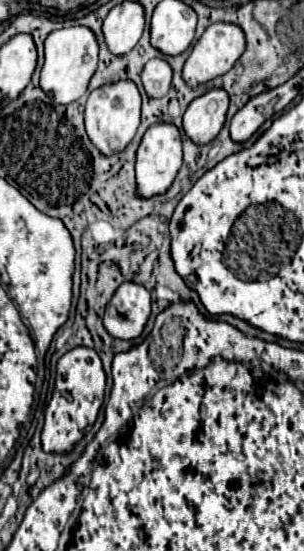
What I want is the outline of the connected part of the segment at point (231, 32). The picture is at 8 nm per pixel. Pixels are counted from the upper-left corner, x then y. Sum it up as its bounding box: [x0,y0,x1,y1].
[181,23,245,87]

